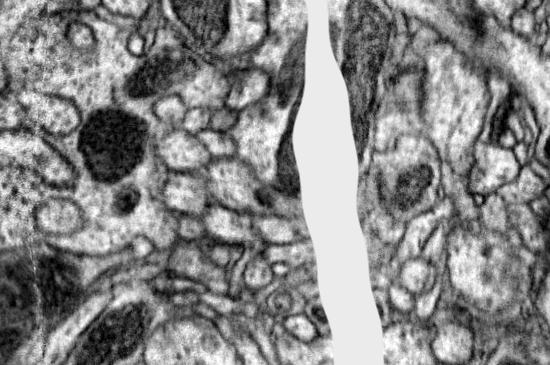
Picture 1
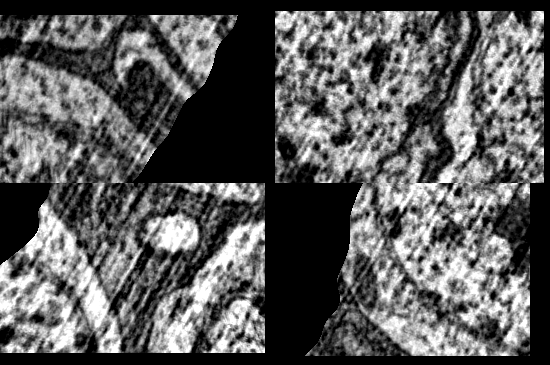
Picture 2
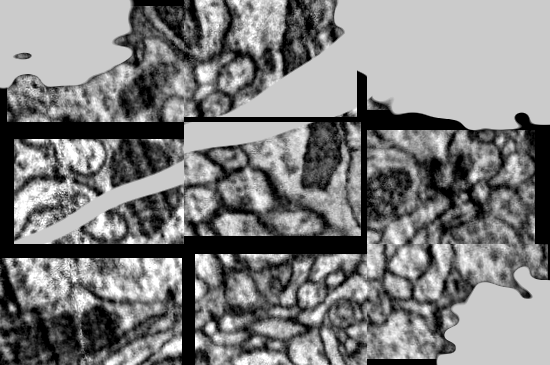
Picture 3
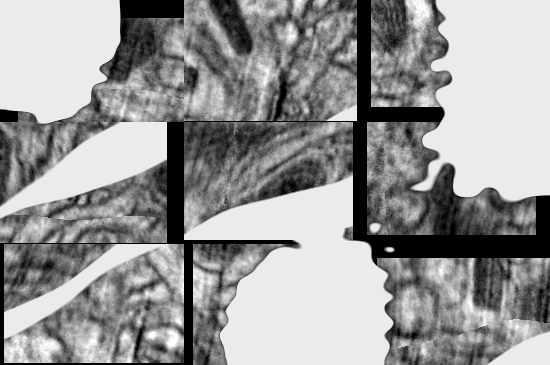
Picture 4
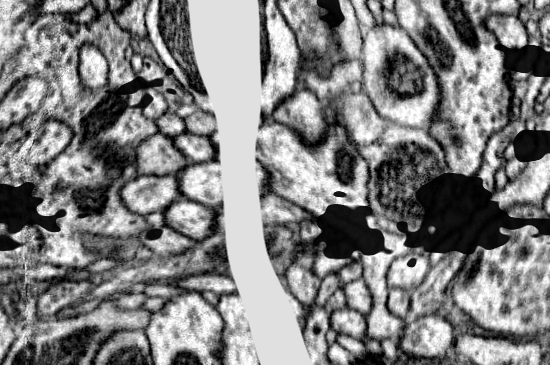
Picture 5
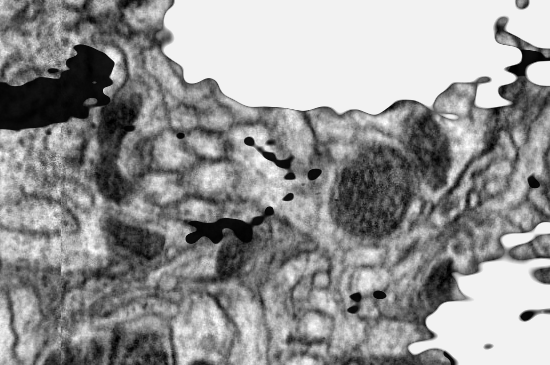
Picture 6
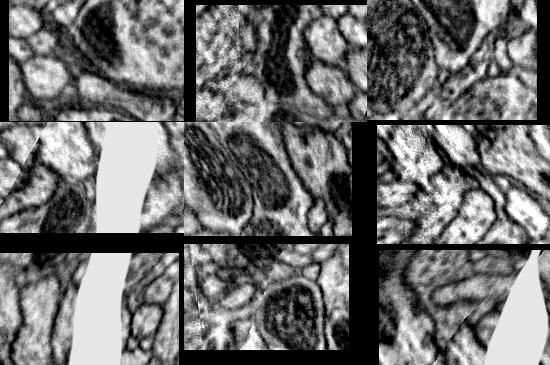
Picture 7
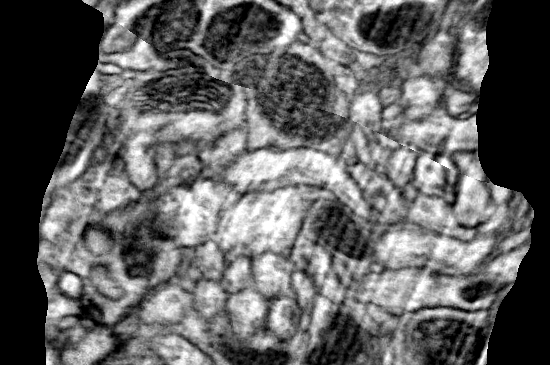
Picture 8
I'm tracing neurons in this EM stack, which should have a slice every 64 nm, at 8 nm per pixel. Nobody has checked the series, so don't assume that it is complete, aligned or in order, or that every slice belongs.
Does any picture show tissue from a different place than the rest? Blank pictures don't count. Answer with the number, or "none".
2

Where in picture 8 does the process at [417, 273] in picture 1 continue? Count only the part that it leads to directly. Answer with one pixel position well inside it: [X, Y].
[364, 114]

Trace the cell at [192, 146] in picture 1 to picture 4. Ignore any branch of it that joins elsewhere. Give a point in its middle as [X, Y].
[181, 42]

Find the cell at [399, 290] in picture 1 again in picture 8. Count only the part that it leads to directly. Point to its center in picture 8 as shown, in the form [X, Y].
[392, 117]

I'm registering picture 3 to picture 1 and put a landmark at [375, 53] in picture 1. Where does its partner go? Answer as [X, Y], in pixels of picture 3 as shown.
[313, 17]

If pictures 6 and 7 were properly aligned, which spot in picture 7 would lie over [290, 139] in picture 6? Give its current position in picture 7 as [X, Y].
[466, 363]

